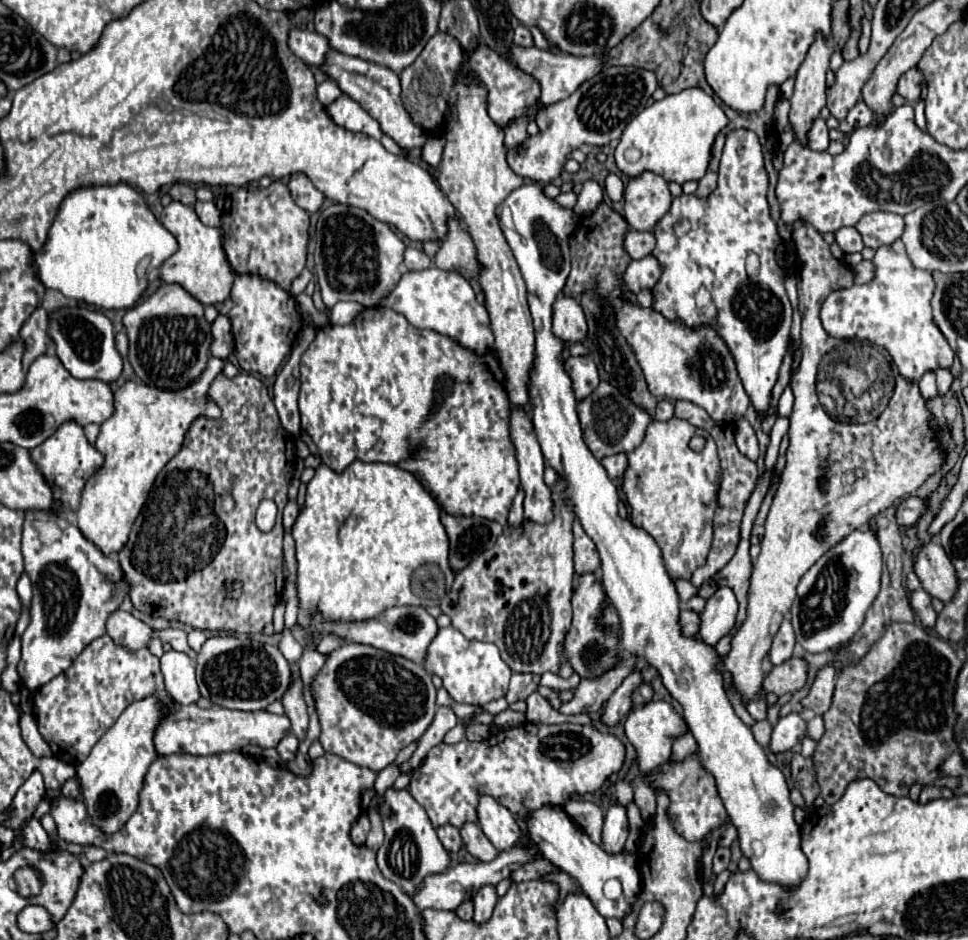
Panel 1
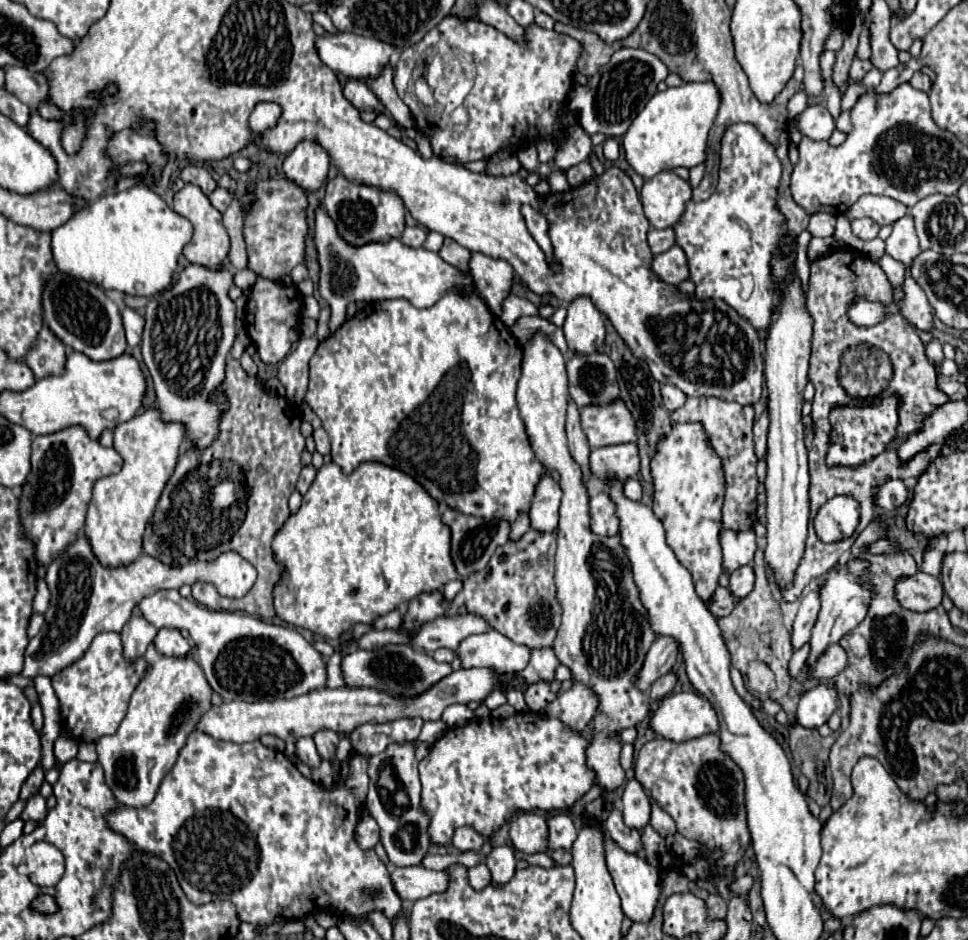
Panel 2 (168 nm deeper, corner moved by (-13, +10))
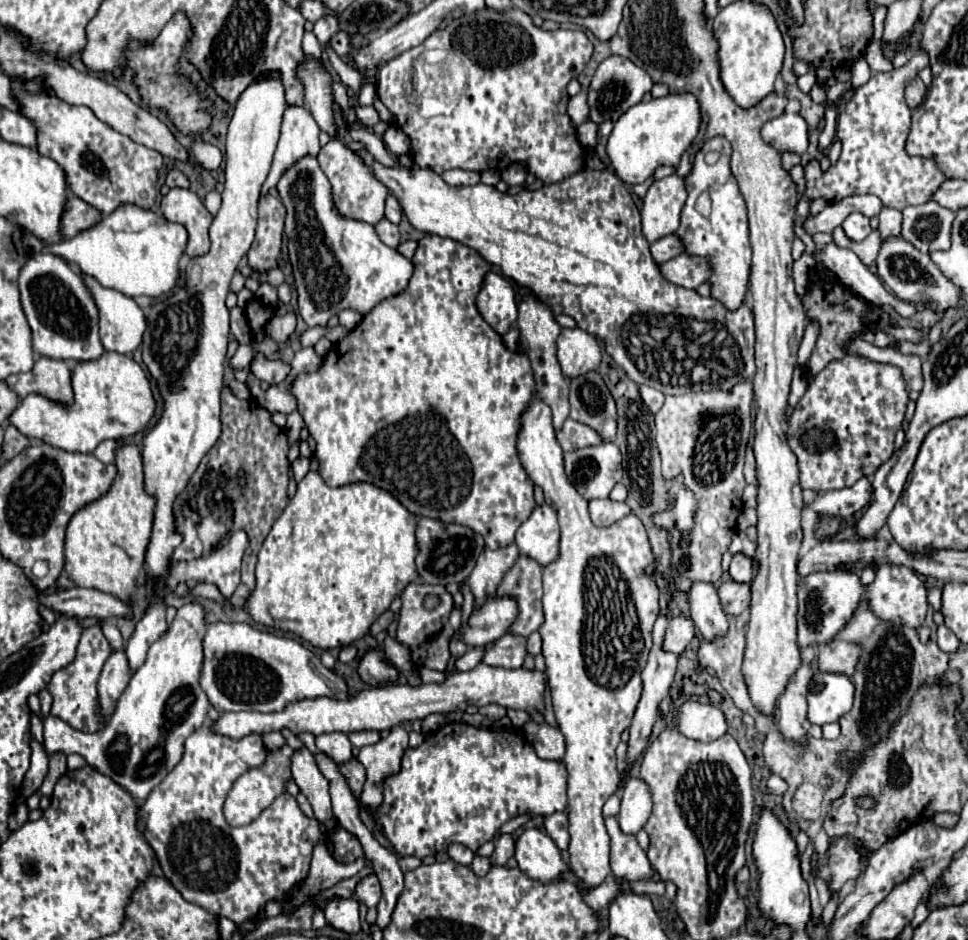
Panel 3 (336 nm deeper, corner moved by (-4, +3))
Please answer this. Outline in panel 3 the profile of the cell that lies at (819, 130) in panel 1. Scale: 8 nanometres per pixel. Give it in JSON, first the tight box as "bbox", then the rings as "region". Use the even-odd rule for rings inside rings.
{"bbox":[761,100,809,154],"region":[[[789,100],[785,112],[763,126],[761,130],[763,140],[777,148],[779,152],[793,150],[797,154],[803,154],[809,146],[809,126],[801,118],[800,108],[798,100]]]}

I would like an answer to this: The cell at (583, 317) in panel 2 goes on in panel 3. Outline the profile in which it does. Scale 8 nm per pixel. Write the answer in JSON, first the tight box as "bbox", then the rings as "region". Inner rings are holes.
{"bbox":[557,326,601,378],"region":[[[579,326],[563,328],[557,338],[557,360],[563,374],[575,378],[599,366],[601,348],[595,336],[587,334]]]}

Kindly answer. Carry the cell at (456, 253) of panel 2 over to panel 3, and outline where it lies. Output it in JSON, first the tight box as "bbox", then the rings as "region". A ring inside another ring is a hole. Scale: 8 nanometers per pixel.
{"bbox":[291,236,535,550],"region":[[[423,236],[419,240],[419,248],[413,256],[415,272],[409,280],[409,288],[397,296],[385,298],[377,304],[367,316],[363,316],[361,324],[357,324],[343,340],[333,344],[333,348],[325,354],[323,364],[315,372],[299,374],[291,384],[291,394],[299,402],[299,414],[303,416],[309,434],[317,442],[317,458],[319,458],[319,474],[329,486],[345,486],[351,482],[371,482],[387,492],[391,492],[411,514],[415,516],[429,516],[439,518],[443,522],[455,522],[467,526],[479,534],[483,534],[487,548],[495,550],[507,546],[515,540],[517,528],[529,518],[535,500],[533,500],[533,482],[529,480],[527,472],[523,470],[515,444],[519,432],[519,418],[527,408],[533,392],[535,380],[529,358],[519,352],[507,350],[501,336],[481,318],[475,296],[479,292],[483,274],[491,268],[475,250],[441,236]]]}

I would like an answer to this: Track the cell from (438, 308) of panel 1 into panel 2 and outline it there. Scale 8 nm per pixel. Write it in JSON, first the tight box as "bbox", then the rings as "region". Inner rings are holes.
{"bbox":[314,205,472,333],"region":[[[320,205],[314,211],[314,245],[318,251],[318,265],[320,265],[320,281],[318,291],[320,297],[330,307],[330,333],[338,329],[338,315],[346,313],[346,307],[352,301],[384,301],[384,299],[398,299],[406,297],[414,307],[432,307],[440,295],[448,289],[456,289],[460,293],[472,291],[472,277],[460,273],[438,253],[428,249],[412,249],[402,245],[398,239],[388,241],[372,241],[360,247],[350,245],[344,241],[336,229],[336,223]]]}

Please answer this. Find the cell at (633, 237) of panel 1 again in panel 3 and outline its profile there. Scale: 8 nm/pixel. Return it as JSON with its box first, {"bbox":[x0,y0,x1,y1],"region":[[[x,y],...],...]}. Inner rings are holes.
{"bbox":[651,234,683,264],"region":[[[673,234],[671,236],[663,236],[663,238],[659,238],[659,240],[655,240],[651,244],[651,254],[653,254],[653,260],[657,264],[667,262],[667,260],[671,260],[673,256],[677,256],[681,252],[683,252],[683,246],[681,246],[679,238],[675,238]]]}

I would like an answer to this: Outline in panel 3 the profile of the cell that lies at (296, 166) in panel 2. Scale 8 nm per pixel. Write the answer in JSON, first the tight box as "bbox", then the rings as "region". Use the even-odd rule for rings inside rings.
{"bbox":[265,106,321,188],"region":[[[289,106],[283,116],[281,126],[281,138],[275,150],[273,168],[265,180],[267,188],[277,186],[279,178],[299,162],[299,158],[305,158],[307,154],[317,156],[321,150],[319,144],[319,126],[315,118],[311,118],[311,112],[307,108]]]}

